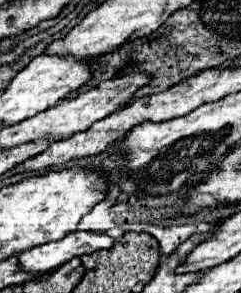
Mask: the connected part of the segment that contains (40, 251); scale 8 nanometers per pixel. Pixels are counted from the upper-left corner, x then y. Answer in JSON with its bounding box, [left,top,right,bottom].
[17,232,113,272]

